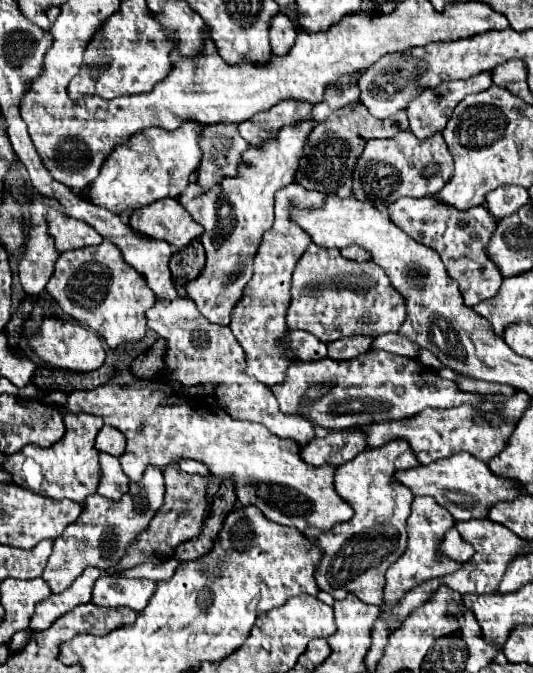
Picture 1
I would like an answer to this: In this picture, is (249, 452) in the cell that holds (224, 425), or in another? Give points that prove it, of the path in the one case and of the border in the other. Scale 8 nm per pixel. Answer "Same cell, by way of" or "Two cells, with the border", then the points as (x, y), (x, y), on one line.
Same cell, by way of (227, 442)

